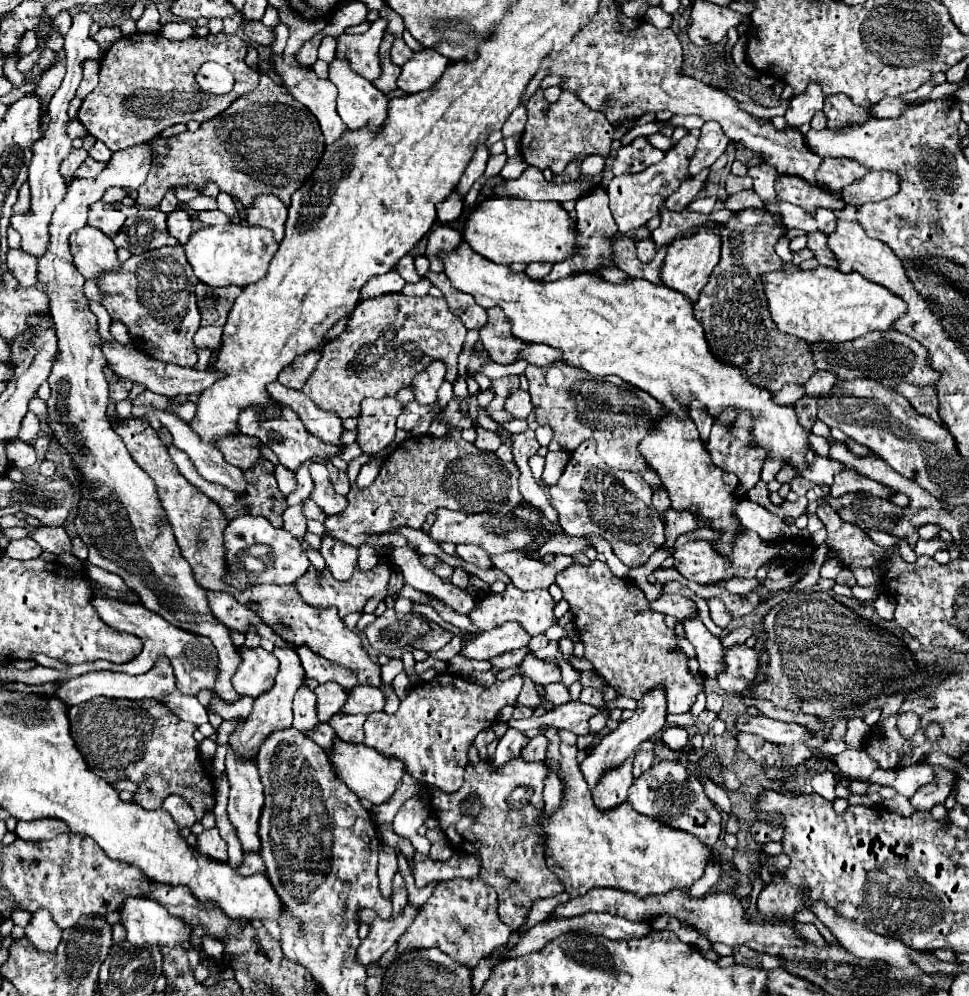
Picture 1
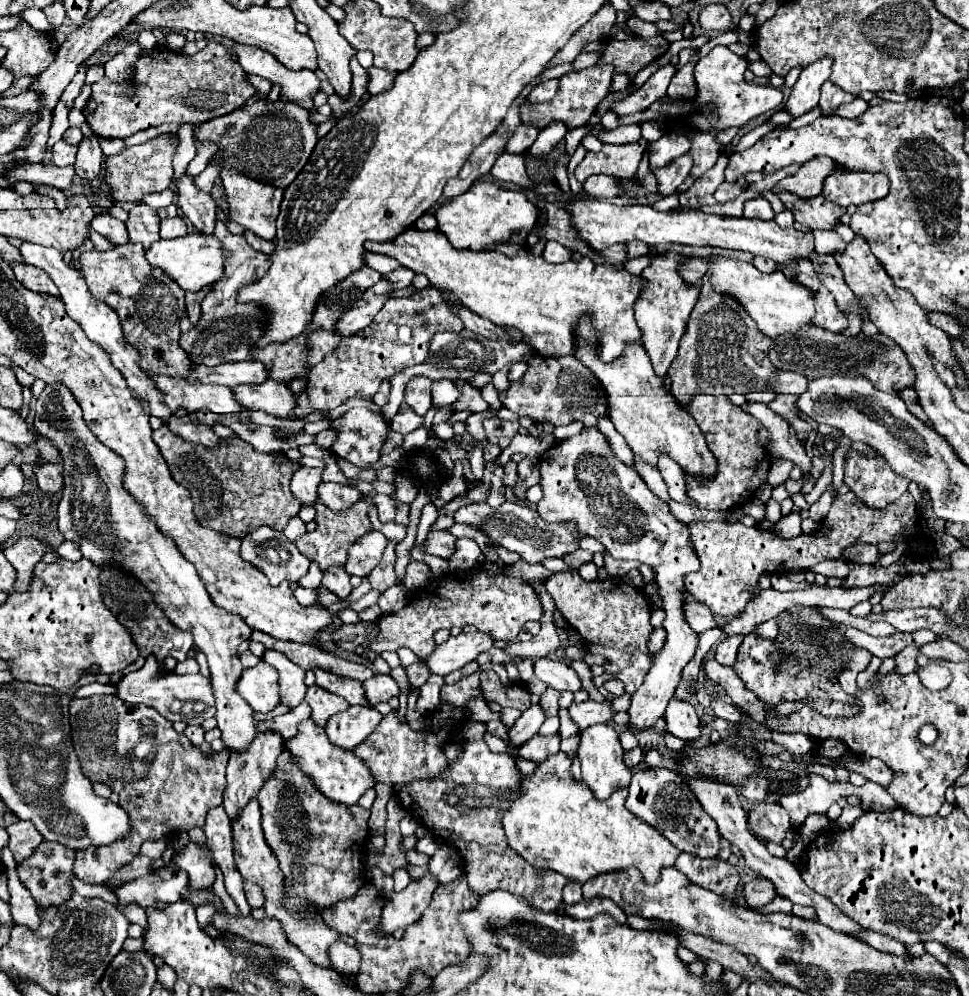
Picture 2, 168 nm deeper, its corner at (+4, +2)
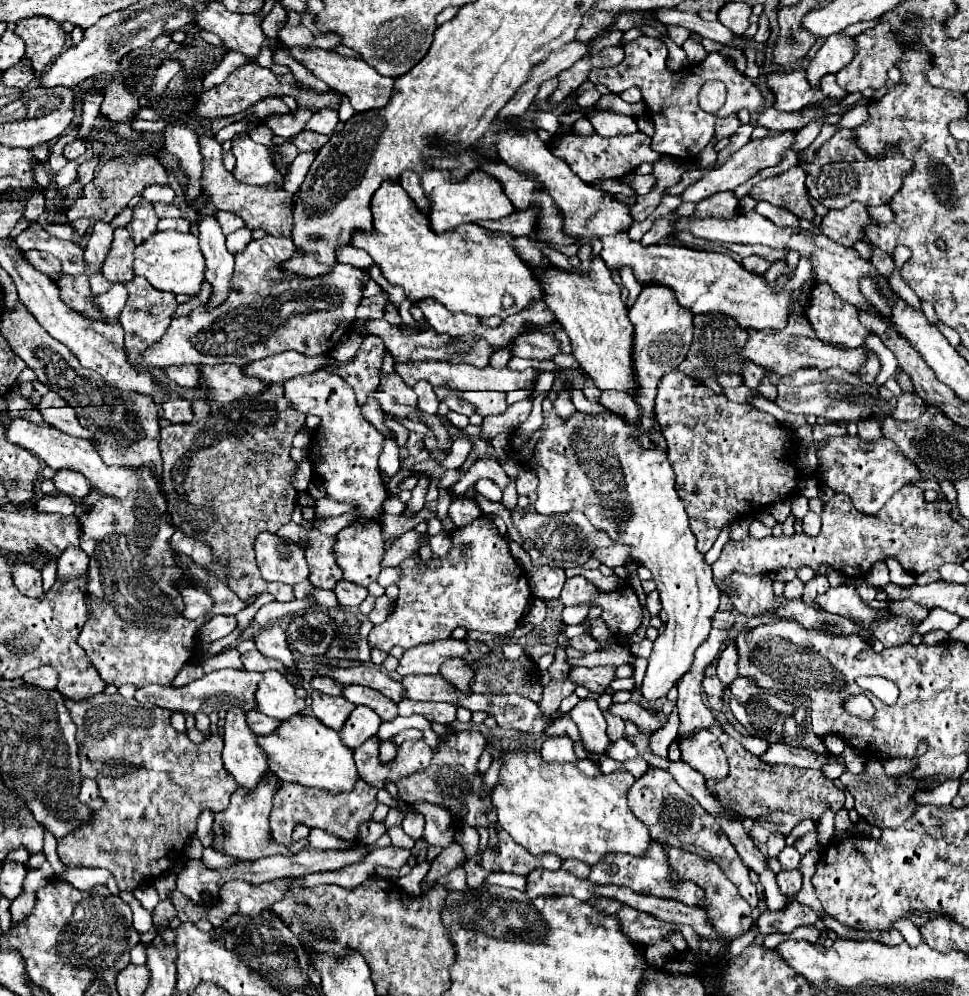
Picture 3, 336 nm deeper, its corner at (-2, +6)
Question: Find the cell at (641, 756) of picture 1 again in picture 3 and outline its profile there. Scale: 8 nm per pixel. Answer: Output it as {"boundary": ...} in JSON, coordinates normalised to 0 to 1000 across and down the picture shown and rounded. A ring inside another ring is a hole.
{"boundary":[[[637,742],[637,744],[631,744],[631,752],[626,752],[626,760],[635,762],[635,764],[655,762],[657,760],[657,752],[647,742]]]}

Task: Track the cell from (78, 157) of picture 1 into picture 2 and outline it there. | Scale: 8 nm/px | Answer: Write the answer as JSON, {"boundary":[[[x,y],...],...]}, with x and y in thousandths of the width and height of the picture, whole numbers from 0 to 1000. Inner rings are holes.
{"boundary":[[[59,142],[53,150],[55,154],[55,164],[59,168],[67,168],[67,166],[75,166],[77,164],[77,156],[79,156],[79,146],[73,146],[69,142]]]}

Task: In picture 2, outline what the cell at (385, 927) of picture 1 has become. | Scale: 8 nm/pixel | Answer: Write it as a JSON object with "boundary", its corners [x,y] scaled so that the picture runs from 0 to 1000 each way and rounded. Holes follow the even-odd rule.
{"boundary":[[[439,879],[426,885],[414,897],[404,895],[397,901],[397,911],[395,911],[395,919],[393,919],[393,927],[389,935],[404,939],[408,933],[418,933],[426,925],[430,925],[430,921],[434,921],[434,917],[443,911],[445,899],[451,889],[453,887],[447,881]]]}

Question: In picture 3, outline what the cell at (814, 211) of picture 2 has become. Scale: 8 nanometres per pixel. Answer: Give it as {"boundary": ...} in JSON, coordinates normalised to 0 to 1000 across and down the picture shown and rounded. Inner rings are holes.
{"boundary":[[[882,202],[872,210],[856,212],[856,216],[847,222],[847,232],[858,242],[870,248],[880,248],[880,244],[893,240],[895,226],[903,226],[903,222],[897,218],[895,208]]]}

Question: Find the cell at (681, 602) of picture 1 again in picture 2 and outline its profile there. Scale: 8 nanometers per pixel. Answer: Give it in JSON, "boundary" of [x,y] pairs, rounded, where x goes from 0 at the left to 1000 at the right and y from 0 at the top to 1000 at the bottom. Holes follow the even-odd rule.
{"boundary":[[[707,593],[707,623],[717,636],[725,636],[734,630],[740,630],[736,615],[728,611],[728,607],[715,603],[715,599],[709,593]]]}

